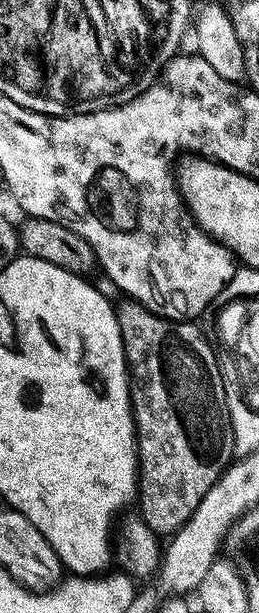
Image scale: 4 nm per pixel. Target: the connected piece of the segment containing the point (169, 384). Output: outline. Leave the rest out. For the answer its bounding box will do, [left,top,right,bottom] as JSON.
[125,309,231,537]

